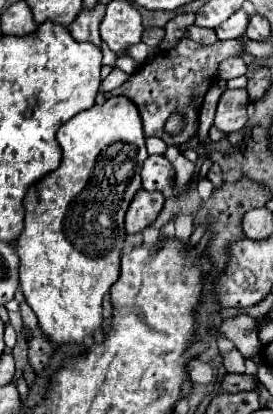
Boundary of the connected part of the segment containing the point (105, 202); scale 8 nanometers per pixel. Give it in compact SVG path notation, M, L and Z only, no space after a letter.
M123 95L111 97L71 117L59 127L57 141L63 149L59 169L31 185L25 195L25 229L17 239L17 255L21 259L21 291L39 319L41 333L53 345L69 345L83 343L85 337L103 329L101 303L111 285L119 279L117 257L121 257L125 239L125 211L133 195L141 189L139 173L147 159L147 149L139 109Z

